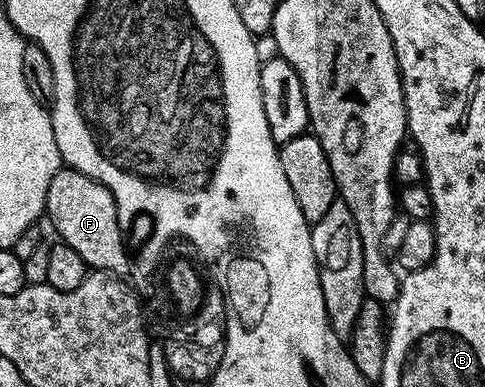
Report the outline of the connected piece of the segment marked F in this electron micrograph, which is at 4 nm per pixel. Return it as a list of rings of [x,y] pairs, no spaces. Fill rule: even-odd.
[[[61,169],[47,188],[45,214],[50,224],[57,229],[56,237],[71,248],[75,248],[75,252],[83,256],[86,267],[114,276],[125,276],[128,272],[129,254],[125,251],[125,238],[121,235],[123,223],[117,219],[117,199],[111,196],[111,192],[103,184],[99,184],[94,178],[78,170]]]

